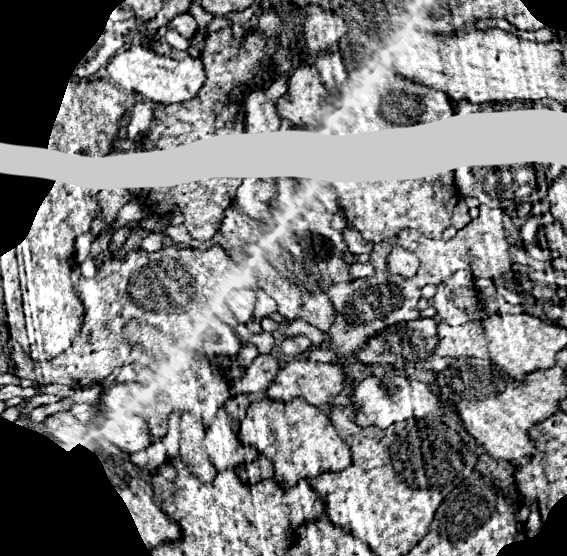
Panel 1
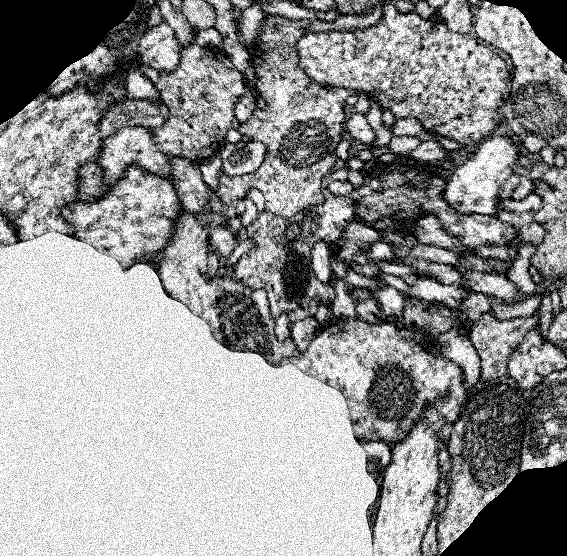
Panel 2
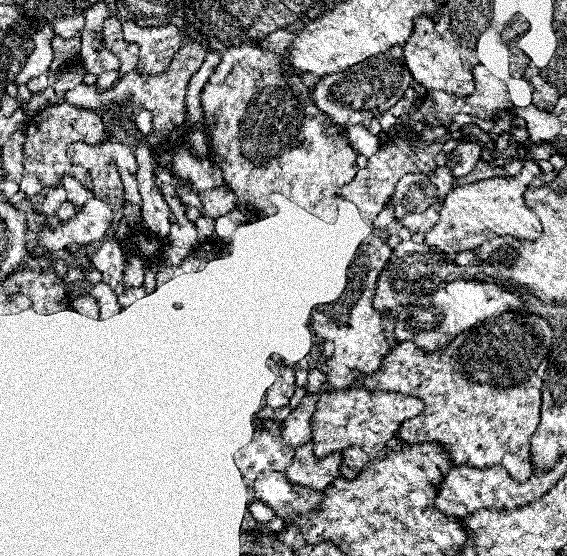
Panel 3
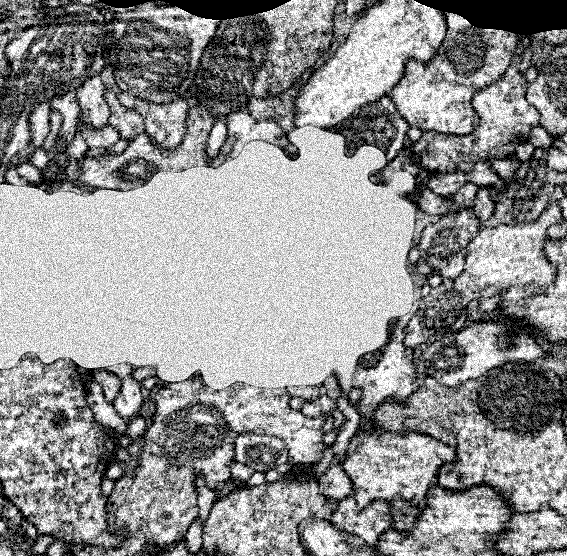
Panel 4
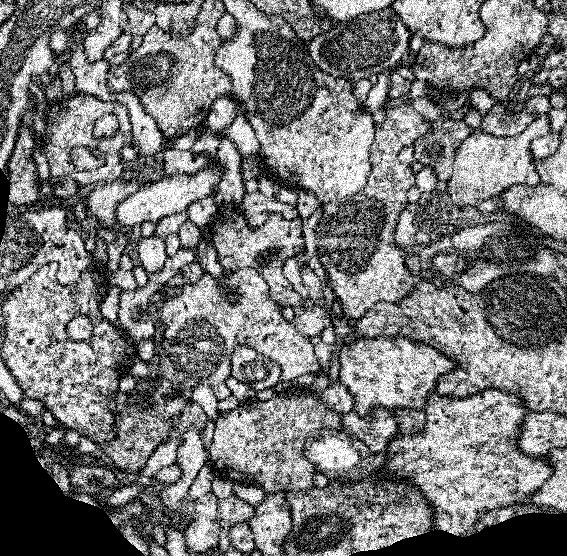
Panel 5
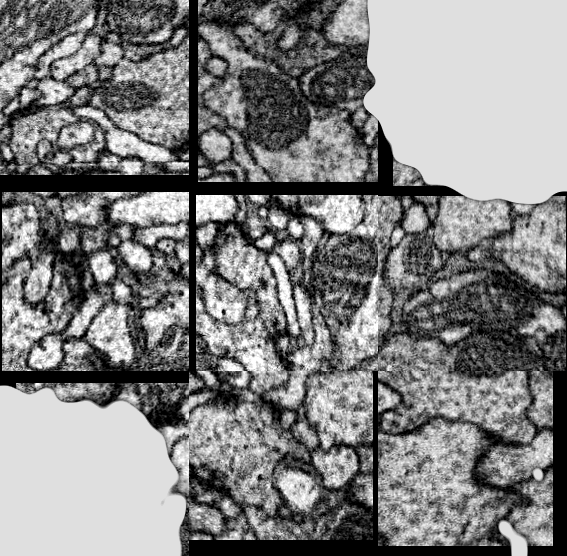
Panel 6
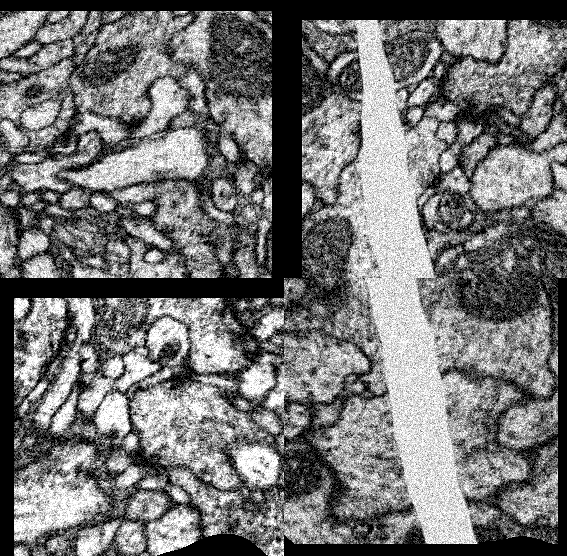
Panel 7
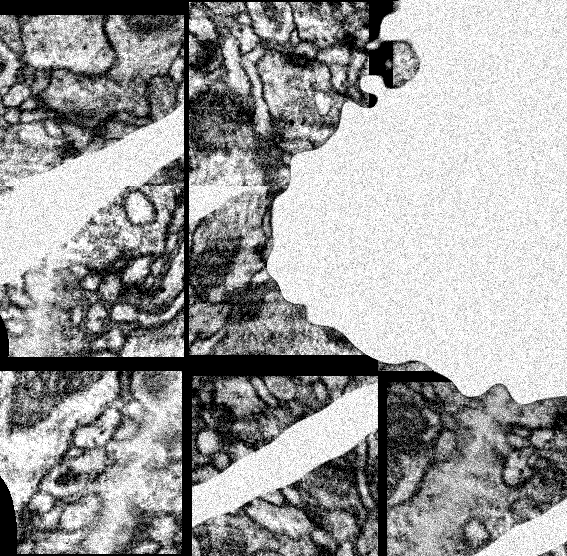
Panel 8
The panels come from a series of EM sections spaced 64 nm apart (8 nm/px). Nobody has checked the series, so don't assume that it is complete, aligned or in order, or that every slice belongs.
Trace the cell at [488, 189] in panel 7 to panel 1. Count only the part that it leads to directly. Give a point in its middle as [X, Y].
[520, 344]

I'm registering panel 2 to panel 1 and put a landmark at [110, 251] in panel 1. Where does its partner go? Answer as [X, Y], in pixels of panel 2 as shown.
[356, 118]

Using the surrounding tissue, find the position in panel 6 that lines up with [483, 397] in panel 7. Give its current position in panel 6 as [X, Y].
[473, 441]

